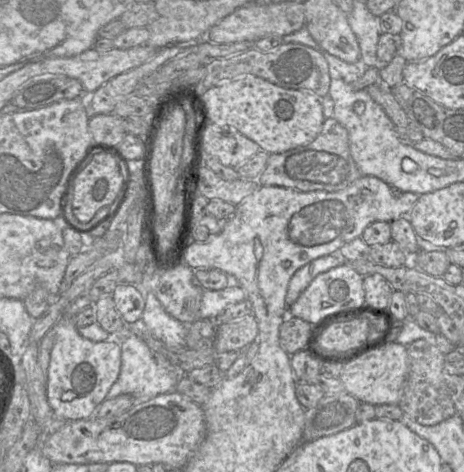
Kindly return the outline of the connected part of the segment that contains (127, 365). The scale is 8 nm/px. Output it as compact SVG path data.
M130 335L121 344L121 370L118 379L106 395L106 399L113 399L122 394L131 395L135 403L143 403L158 395L176 391L179 381L186 375L179 367L160 367L152 356L152 351L137 335Z

